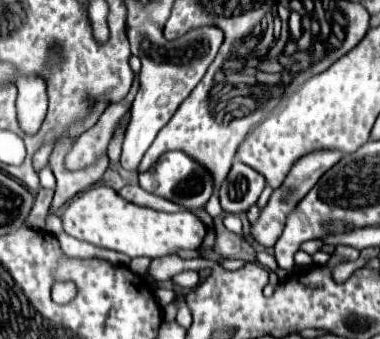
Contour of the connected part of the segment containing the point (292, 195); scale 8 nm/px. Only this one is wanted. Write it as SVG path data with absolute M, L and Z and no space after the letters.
M315 151L313 155L305 155L299 159L299 163L293 165L293 169L289 171L287 179L283 181L283 185L279 189L273 191L269 203L261 209L261 215L259 219L251 225L251 235L257 243L261 243L263 247L273 247L275 241L279 239L279 233L283 233L283 227L285 227L285 217L295 209L295 205L309 193L309 189L319 181L319 177L331 169L337 161L341 159L341 153L339 151Z

